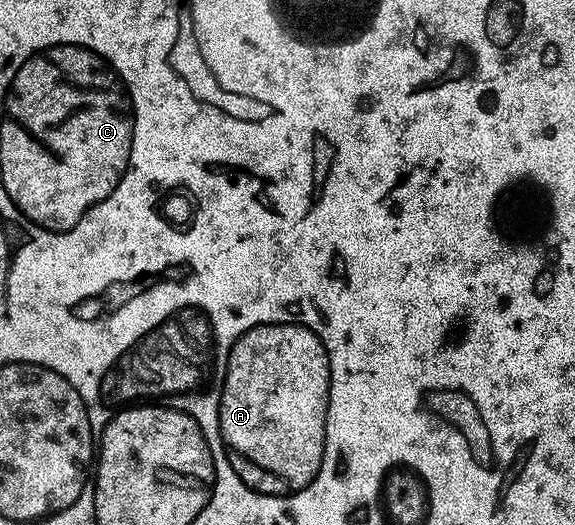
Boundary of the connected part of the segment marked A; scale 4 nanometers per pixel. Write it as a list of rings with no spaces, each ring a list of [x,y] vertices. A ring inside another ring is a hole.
[[[254,320],[254,324],[242,324],[242,332],[234,332],[234,340],[230,340],[230,348],[226,348],[226,360],[222,360],[222,380],[218,380],[218,408],[214,408],[214,428],[218,428],[218,448],[222,448],[222,460],[226,460],[226,468],[234,472],[234,480],[250,492],[250,496],[262,496],[262,500],[294,500],[294,496],[302,496],[302,492],[310,492],[314,484],[318,484],[318,476],[322,476],[322,468],[326,468],[326,448],[330,448],[330,400],[334,400],[334,356],[330,356],[330,344],[322,340],[322,332],[318,328],[310,328],[306,320]]]

